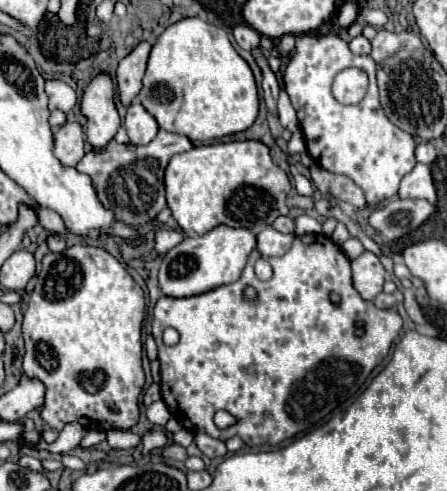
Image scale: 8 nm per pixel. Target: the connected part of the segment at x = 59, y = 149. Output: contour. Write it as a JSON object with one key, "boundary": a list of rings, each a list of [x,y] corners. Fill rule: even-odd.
{"boundary":[[[66,123],[54,135],[54,153],[62,165],[76,165],[84,157],[84,127],[80,123]]]}

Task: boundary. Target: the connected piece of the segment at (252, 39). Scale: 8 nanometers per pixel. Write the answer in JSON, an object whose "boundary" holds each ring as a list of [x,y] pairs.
{"boundary":[[[236,25],[234,27],[234,39],[246,51],[252,51],[260,45],[260,35],[250,25]]]}

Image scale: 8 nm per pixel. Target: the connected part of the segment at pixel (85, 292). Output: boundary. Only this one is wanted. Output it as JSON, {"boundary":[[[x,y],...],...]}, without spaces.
{"boundary":[[[74,245],[62,253],[42,257],[42,269],[32,297],[24,311],[24,373],[40,377],[46,385],[42,419],[52,429],[60,431],[68,421],[80,421],[86,427],[94,421],[106,429],[130,429],[138,423],[138,399],[144,387],[142,371],[142,321],[144,321],[144,291],[120,265],[116,257],[100,247]]]}

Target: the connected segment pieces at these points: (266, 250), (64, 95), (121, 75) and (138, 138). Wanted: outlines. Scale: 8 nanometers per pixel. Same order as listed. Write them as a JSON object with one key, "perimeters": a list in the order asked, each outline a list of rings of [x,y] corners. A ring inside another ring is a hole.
{"perimeters":[[[[264,227],[256,239],[258,239],[258,251],[262,253],[262,257],[276,257],[276,255],[284,255],[290,249],[294,235],[286,235],[272,227]]],[[[46,83],[46,95],[50,97],[50,109],[68,113],[76,105],[76,93],[68,83]]],[[[140,43],[128,57],[124,57],[116,69],[116,81],[118,81],[118,95],[122,105],[130,105],[134,97],[142,89],[142,77],[146,71],[146,61],[150,55],[152,45],[150,43]]],[[[134,101],[126,113],[126,129],[132,145],[146,145],[156,137],[158,123],[140,101]]]]}

